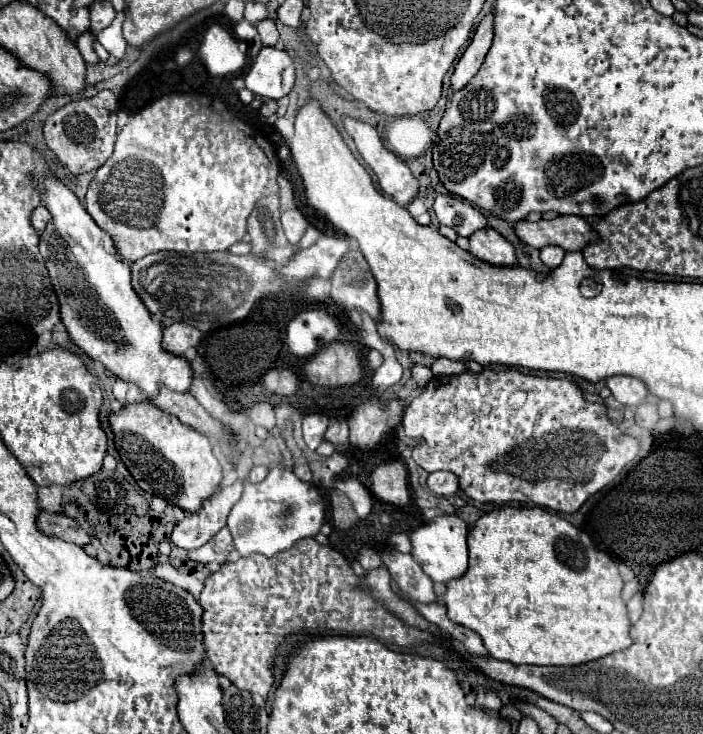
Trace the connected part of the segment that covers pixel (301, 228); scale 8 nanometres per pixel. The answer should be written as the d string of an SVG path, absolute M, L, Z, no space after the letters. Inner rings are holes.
M295 208L295 210L287 210L281 214L281 224L283 224L283 230L285 230L285 236L287 236L287 242L297 246L297 242L301 240L301 236L305 234L307 230L307 220L303 218L303 214Z

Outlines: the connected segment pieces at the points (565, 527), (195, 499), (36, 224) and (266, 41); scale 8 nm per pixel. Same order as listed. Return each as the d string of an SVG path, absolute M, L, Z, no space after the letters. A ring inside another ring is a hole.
M505 506L501 510L481 516L475 522L475 526L471 528L471 532L469 532L469 568L461 580L453 580L447 584L443 602L447 606L447 616L457 624L475 630L483 638L483 644L489 650L489 656L493 656L497 660L505 660L511 664L535 664L535 666L577 666L577 664L585 664L589 660L597 660L597 658L609 656L613 652L625 650L633 644L633 640L629 638L631 622L629 622L625 602L621 598L621 588L623 588L623 580L619 576L615 558L611 554L595 548L595 544L591 542L591 538L587 534L583 536L583 542L581 542L581 534L571 522L567 522L561 516L551 514L543 508Z
M143 400L125 404L119 412L109 412L107 420L115 436L115 448L141 490L173 502L187 512L197 512L203 500L219 486L221 464L213 456L209 438L193 426L179 422L175 414Z
M37 206L31 214L31 224L37 232L41 232L45 228L45 224L49 222L49 210L45 206Z
M261 20L255 24L255 28L261 36L263 46L275 46L279 42L279 32L277 32L277 26L273 20Z

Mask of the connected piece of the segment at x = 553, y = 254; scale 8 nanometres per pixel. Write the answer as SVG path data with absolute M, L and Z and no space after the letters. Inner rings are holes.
M545 246L545 248L541 250L541 262L543 262L547 268L551 268L551 270L561 264L563 256L565 256L565 250L561 250L561 248Z

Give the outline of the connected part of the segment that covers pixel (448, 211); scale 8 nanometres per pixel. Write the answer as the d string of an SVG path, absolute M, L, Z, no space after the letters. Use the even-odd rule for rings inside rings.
M451 194L437 196L433 210L439 224L451 226L463 238L469 238L477 230L487 228L487 218L481 214L481 210L473 208L469 202L455 198Z

